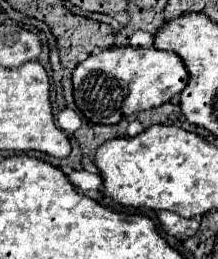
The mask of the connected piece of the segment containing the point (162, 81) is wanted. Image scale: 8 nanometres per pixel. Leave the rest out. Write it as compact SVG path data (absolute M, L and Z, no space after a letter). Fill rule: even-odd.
M111 47L99 51L97 55L89 55L83 63L79 63L79 67L75 67L73 97L79 111L91 123L115 125L127 115L171 101L173 95L183 91L187 81L187 67L175 53L159 51L155 47Z

